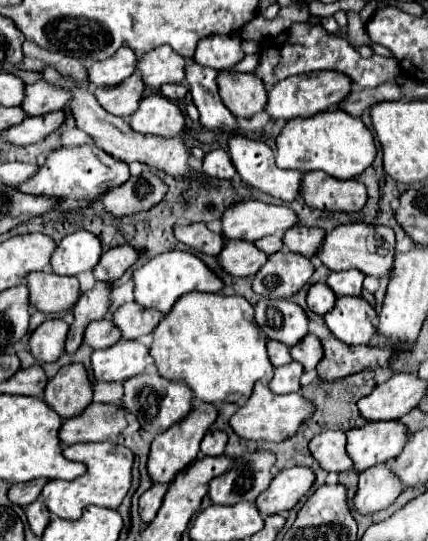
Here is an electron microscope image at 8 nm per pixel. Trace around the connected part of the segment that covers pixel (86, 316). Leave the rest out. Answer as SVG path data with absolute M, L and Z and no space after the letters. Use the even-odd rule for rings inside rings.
M98 281L94 289L84 291L78 303L74 305L74 323L70 325L68 333L68 343L66 343L66 353L74 353L82 345L84 329L88 323L102 319L108 309L110 309L110 293L112 293L112 283L110 281Z

